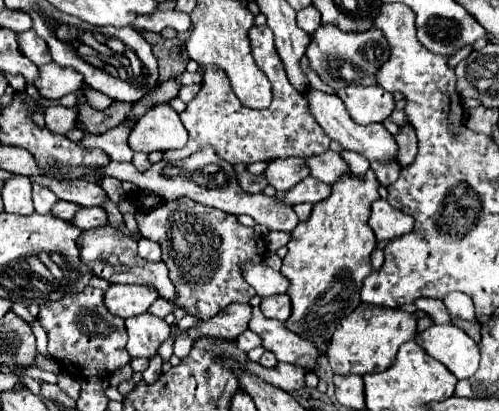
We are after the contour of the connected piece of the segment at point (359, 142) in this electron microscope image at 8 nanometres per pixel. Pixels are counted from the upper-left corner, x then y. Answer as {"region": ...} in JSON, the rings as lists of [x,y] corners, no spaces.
{"region":[[[310,89],[310,93],[306,93],[306,101],[310,107],[310,113],[314,115],[314,119],[318,121],[318,125],[334,139],[338,141],[344,149],[348,151],[356,151],[360,155],[364,155],[368,161],[396,161],[396,153],[398,153],[398,145],[394,141],[394,137],[384,129],[382,123],[372,123],[372,125],[358,125],[350,119],[342,99],[338,95],[328,95],[316,89]]]}

